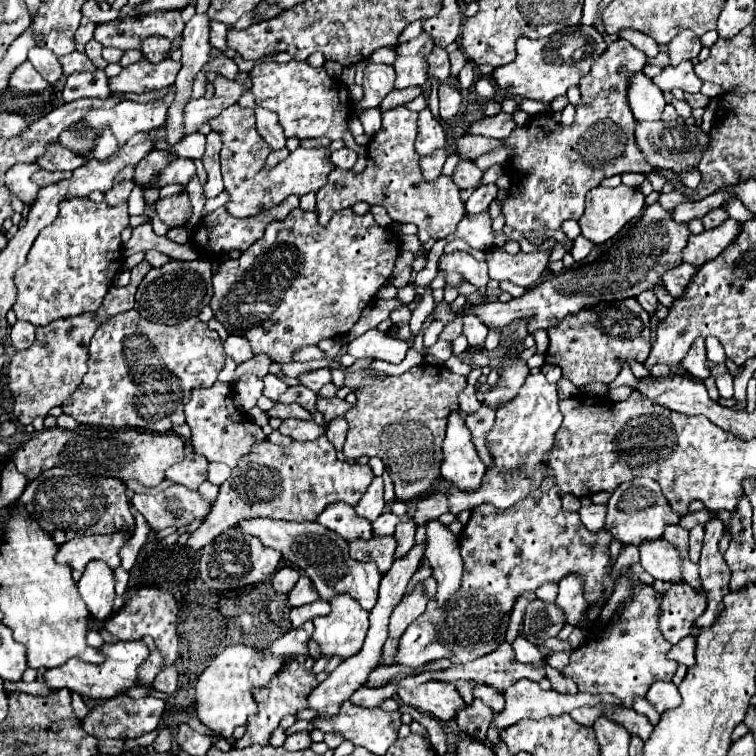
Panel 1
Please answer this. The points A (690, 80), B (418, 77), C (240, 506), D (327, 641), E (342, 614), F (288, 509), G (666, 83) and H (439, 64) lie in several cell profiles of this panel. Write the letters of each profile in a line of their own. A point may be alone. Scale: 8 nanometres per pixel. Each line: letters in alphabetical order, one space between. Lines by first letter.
A G
B
C F
D E
H

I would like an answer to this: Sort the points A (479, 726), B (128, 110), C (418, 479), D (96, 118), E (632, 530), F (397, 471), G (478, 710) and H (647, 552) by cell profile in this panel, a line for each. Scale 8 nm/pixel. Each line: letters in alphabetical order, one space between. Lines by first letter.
A G
B D
C F
E
H

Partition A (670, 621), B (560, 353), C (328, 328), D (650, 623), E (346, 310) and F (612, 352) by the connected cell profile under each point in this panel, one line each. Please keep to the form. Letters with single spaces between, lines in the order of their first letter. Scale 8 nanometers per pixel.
A
B F
C E
D

